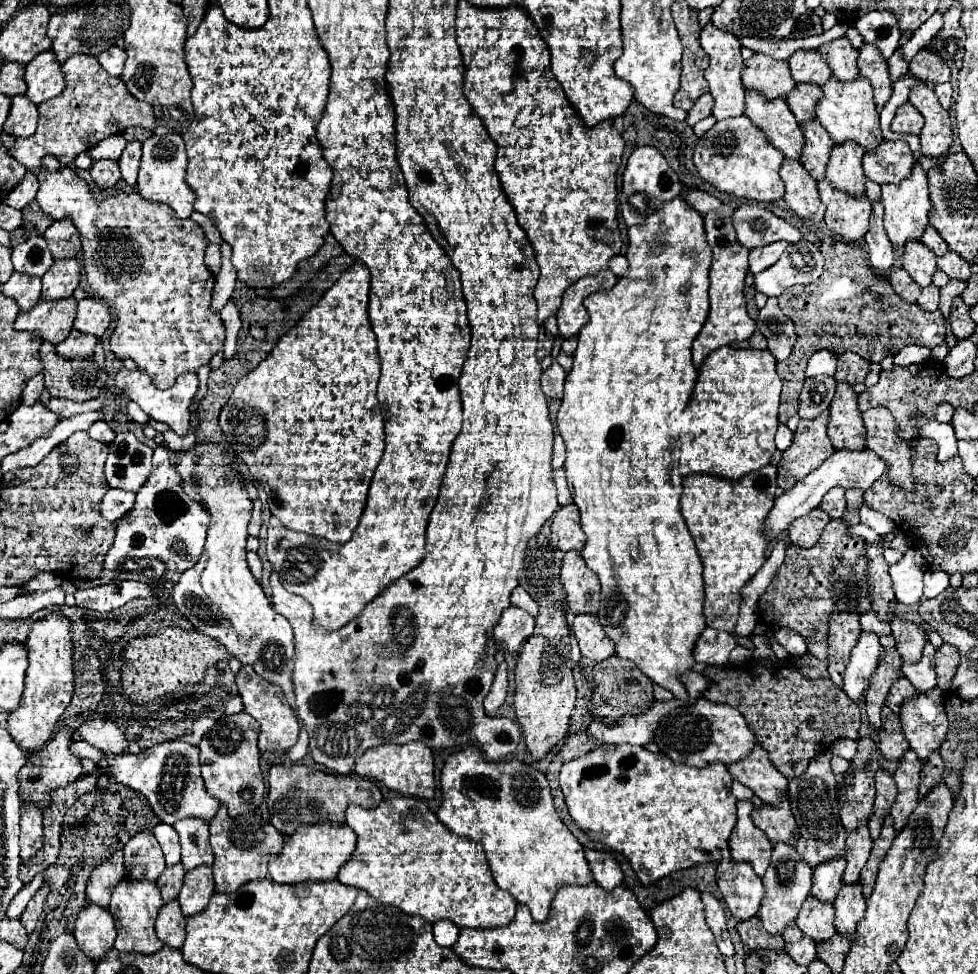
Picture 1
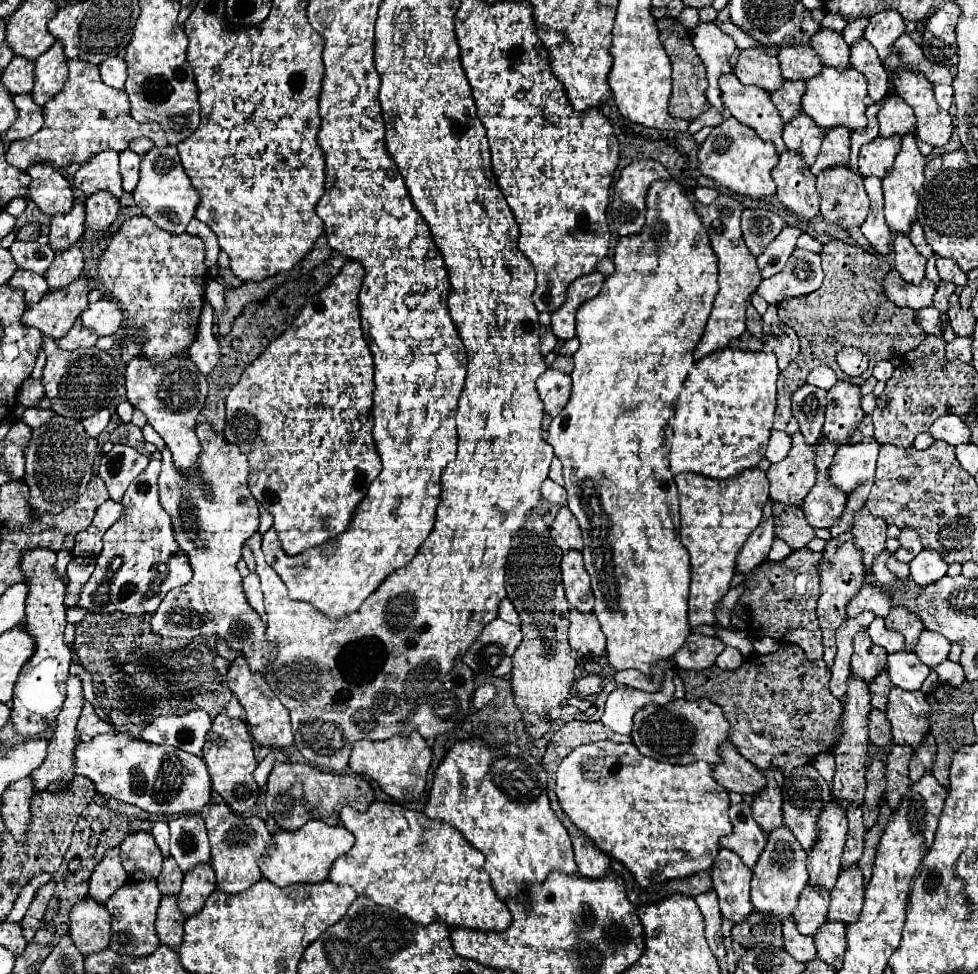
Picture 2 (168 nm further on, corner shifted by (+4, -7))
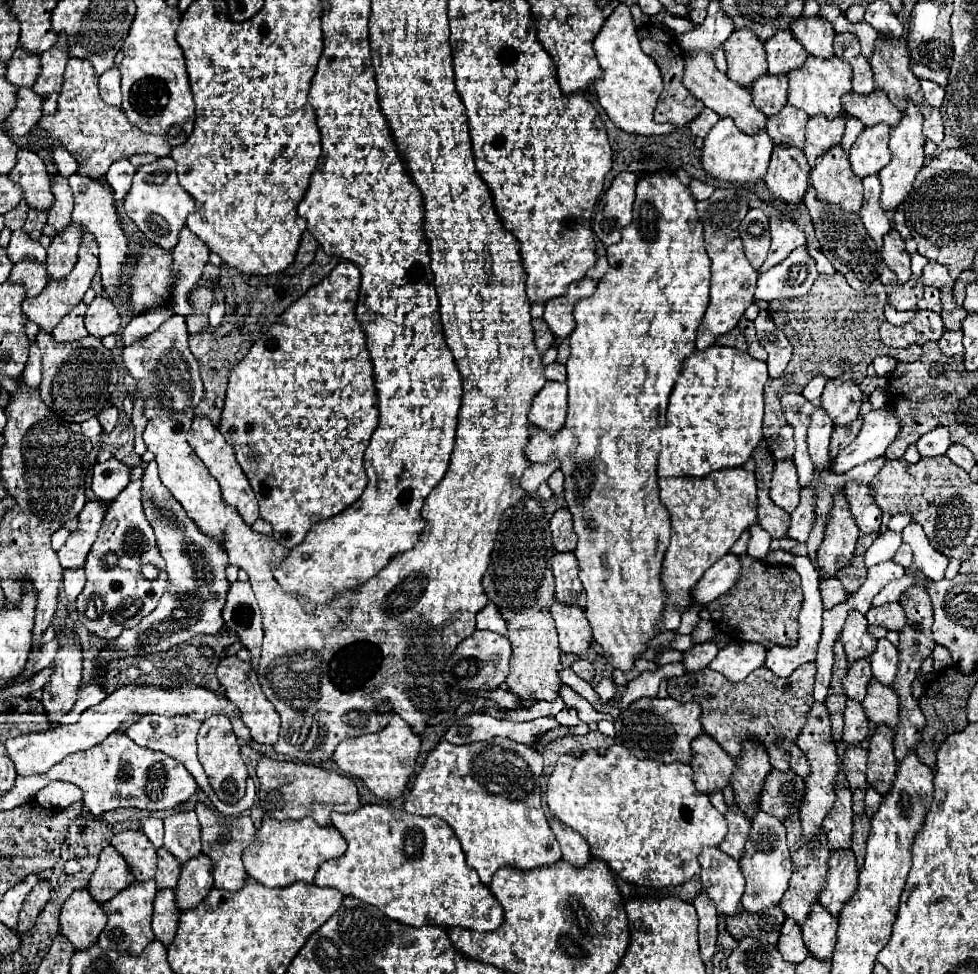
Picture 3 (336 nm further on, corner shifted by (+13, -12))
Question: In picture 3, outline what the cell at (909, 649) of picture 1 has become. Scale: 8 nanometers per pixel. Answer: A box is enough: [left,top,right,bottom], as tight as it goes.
[866,601,906,631]

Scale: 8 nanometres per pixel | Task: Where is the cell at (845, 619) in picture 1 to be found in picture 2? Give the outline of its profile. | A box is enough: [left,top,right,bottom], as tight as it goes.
[817,532,865,668]

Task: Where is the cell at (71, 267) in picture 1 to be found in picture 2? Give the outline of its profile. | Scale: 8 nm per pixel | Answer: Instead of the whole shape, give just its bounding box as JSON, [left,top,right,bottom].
[45,244,83,290]

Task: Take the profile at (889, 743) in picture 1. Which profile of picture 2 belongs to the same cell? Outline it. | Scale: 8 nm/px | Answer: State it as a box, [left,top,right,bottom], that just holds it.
[869,710,889,744]

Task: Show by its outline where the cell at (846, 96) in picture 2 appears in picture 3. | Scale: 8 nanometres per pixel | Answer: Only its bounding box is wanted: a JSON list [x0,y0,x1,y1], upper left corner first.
[788,55,852,119]

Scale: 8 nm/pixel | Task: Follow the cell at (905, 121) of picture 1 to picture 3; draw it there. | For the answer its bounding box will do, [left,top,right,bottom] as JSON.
[842,89,902,127]

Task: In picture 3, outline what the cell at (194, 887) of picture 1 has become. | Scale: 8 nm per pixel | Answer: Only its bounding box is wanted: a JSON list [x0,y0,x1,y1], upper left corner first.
[176,853,214,911]

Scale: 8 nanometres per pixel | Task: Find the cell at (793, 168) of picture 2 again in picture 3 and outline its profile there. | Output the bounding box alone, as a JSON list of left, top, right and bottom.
[764,145,810,203]

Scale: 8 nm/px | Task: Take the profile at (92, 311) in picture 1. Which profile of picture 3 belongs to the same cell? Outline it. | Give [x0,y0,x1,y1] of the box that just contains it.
[84,295,120,337]

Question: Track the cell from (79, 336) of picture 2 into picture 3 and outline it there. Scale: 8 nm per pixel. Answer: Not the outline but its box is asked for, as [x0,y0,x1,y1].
[52,303,88,343]

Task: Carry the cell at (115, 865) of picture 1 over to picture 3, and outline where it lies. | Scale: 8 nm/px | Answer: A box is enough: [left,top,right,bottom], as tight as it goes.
[88,845,136,903]

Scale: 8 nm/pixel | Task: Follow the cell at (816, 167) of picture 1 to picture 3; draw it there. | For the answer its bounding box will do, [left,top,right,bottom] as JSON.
[766,105,808,149]

